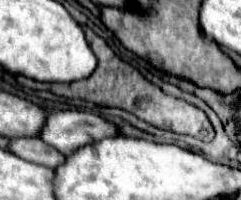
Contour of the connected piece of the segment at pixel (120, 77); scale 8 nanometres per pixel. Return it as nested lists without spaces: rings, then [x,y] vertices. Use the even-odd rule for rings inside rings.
[[[84,25],[84,33],[86,33],[86,39],[88,39],[88,45],[92,47],[96,59],[98,59],[98,65],[94,69],[94,73],[88,77],[88,79],[82,79],[82,81],[74,81],[74,83],[36,83],[24,75],[16,75],[16,81],[20,85],[26,85],[26,87],[34,87],[34,89],[48,89],[52,93],[56,93],[56,85],[58,85],[58,95],[62,97],[68,97],[68,99],[86,99],[86,101],[92,101],[96,105],[102,105],[102,107],[118,107],[118,109],[124,109],[128,113],[134,113],[136,117],[144,119],[146,123],[158,127],[158,129],[166,129],[166,131],[172,131],[172,133],[180,133],[180,135],[192,135],[192,137],[198,137],[202,141],[210,141],[214,139],[214,129],[206,117],[204,111],[200,111],[198,107],[182,101],[182,99],[176,99],[172,95],[166,95],[160,87],[156,87],[154,83],[150,83],[138,69],[134,69],[130,63],[122,61],[108,45],[102,37],[98,37],[90,27]]]

